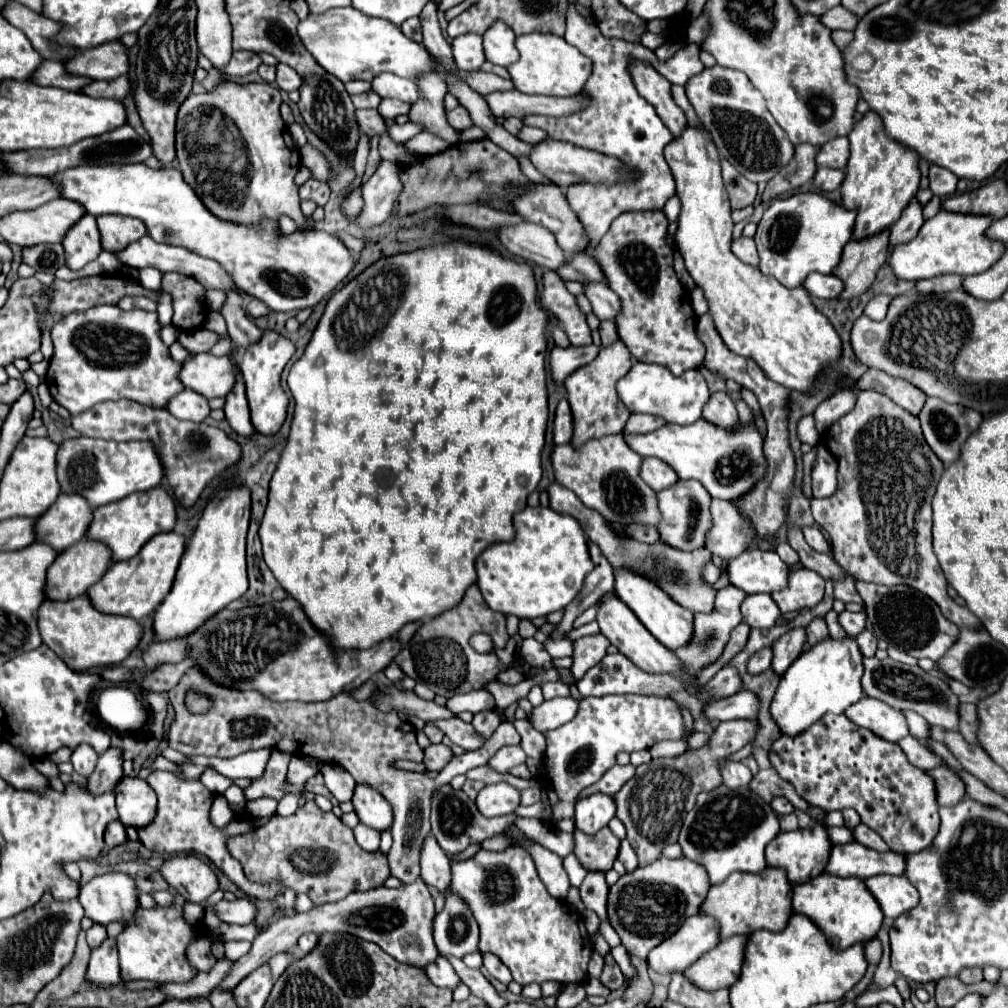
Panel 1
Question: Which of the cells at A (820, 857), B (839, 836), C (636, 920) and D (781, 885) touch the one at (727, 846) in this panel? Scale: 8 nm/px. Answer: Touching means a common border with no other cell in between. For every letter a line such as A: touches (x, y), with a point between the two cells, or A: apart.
A: touches (766, 847)
B: apart
C: touches (701, 865)
D: touches (738, 872)

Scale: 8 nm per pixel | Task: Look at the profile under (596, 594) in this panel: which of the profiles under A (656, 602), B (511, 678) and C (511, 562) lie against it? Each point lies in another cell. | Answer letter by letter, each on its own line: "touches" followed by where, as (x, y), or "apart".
A: touches (614, 580)
B: apart
C: touches (586, 577)

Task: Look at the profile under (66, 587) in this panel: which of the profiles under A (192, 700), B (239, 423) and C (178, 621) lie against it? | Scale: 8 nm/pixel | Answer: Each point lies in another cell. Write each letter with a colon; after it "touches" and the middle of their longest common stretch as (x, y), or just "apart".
A: apart
B: apart
C: apart

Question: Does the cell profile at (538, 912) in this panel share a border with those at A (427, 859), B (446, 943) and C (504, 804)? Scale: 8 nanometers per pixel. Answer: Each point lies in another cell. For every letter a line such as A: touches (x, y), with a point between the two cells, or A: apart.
A: touches (450, 877)
B: touches (472, 916)
C: apart

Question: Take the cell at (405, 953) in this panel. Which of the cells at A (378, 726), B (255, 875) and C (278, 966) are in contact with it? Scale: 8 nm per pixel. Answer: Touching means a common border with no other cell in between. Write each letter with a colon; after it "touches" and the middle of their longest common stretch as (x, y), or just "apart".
A: touches (414, 881)
B: touches (350, 893)
C: touches (278, 953)

